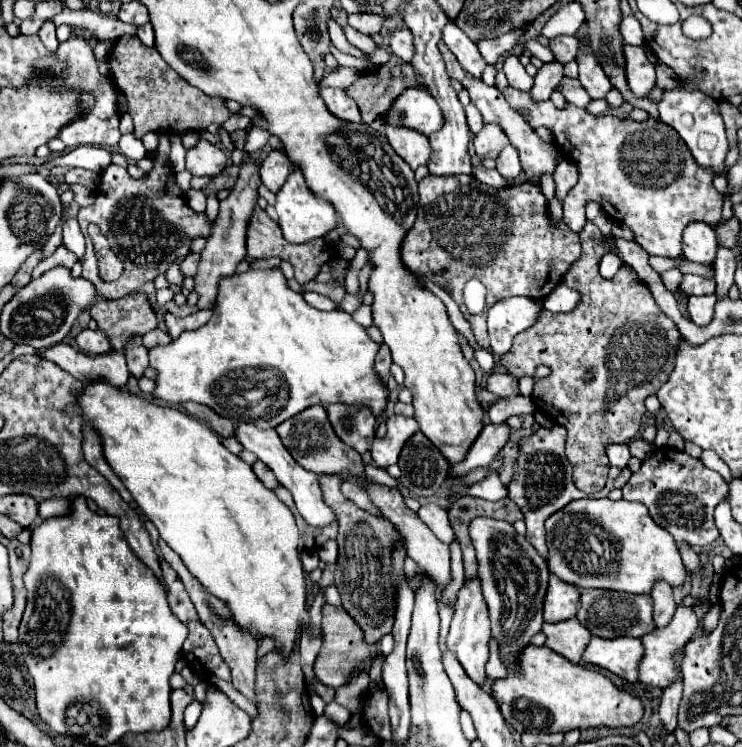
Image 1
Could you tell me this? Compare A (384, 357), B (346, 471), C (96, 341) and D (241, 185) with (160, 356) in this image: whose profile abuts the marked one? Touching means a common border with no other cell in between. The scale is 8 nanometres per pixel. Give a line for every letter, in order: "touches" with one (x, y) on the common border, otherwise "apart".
A: touches (375, 368)
B: touches (299, 412)
C: apart
D: touches (218, 285)

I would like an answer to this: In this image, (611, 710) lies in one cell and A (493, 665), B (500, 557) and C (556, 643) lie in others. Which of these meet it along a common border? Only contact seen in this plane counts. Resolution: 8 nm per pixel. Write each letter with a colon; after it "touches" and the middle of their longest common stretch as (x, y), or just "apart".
A: touches (498, 678)
B: touches (518, 660)
C: touches (561, 655)

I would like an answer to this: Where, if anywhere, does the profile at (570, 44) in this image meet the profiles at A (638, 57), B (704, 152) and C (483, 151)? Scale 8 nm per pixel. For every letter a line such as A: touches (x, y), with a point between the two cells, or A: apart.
A: apart
B: apart
C: apart

